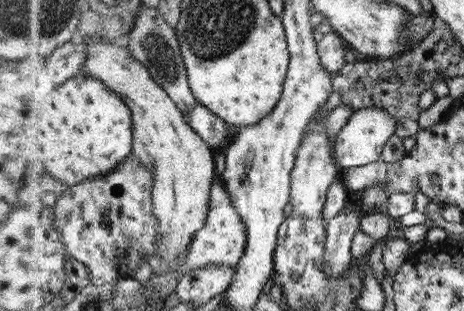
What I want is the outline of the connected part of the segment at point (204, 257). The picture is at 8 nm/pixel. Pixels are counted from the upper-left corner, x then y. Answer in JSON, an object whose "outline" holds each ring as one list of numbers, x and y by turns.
{"outline":[[221,179,214,183,213,200,210,206,206,226,198,232,196,240,190,245,190,252,186,258,189,271,206,268,210,265,230,265,237,268,250,243,248,224,243,220,237,205,233,203,233,198]]}

